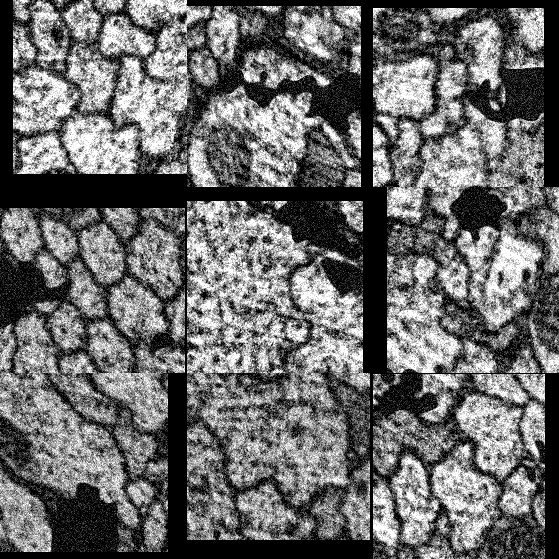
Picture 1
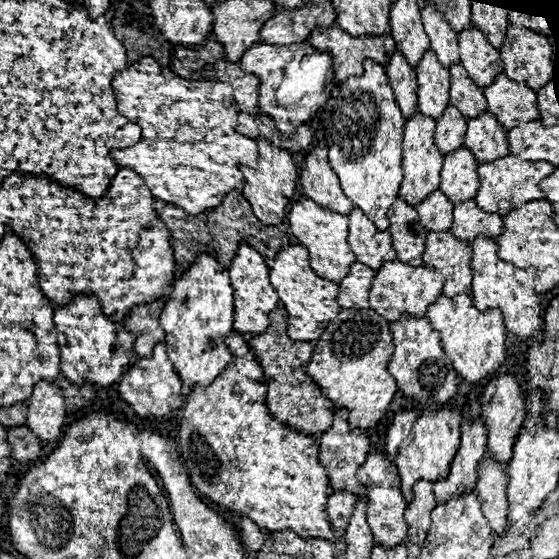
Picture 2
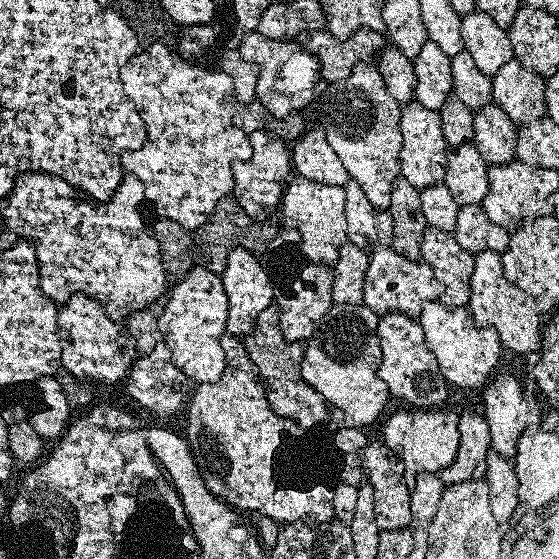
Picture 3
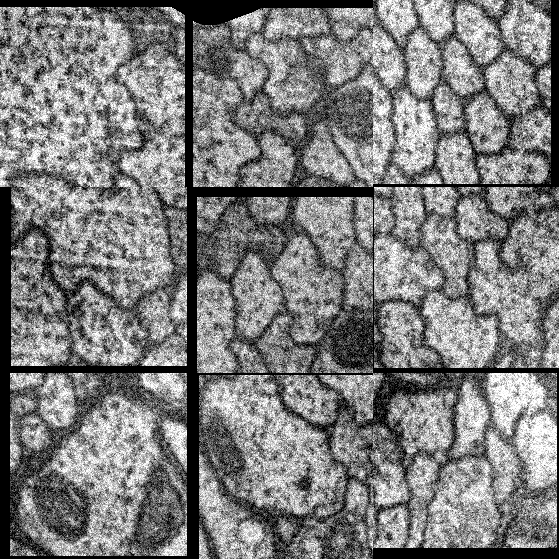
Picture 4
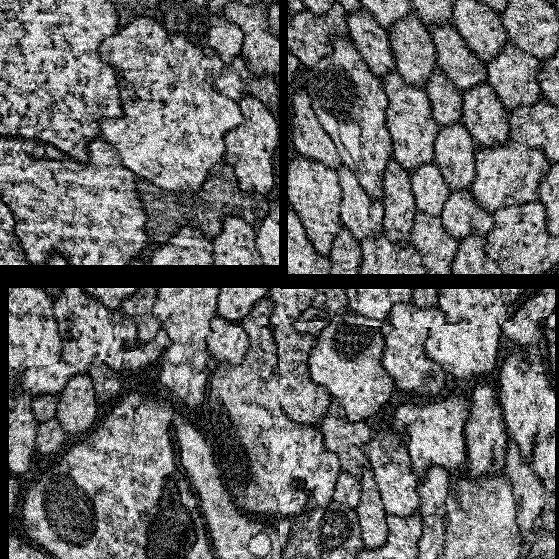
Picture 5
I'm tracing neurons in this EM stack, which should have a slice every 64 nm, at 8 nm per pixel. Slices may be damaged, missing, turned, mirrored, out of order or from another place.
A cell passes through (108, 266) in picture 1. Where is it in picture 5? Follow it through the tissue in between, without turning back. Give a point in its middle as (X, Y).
(481, 28)

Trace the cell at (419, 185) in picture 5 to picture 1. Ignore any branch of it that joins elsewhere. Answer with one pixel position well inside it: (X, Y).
(86, 24)

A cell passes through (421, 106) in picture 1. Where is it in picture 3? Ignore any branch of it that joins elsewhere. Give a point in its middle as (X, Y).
(426, 442)

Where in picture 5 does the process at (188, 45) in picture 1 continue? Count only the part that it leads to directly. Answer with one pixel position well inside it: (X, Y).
(45, 408)

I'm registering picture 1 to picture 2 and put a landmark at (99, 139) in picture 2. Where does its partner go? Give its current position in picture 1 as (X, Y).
(273, 339)

